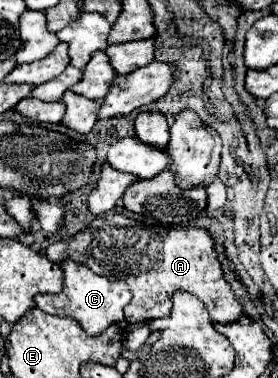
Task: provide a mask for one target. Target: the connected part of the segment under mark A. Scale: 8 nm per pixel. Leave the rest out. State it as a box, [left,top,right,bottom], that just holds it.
[45,215,243,323]

